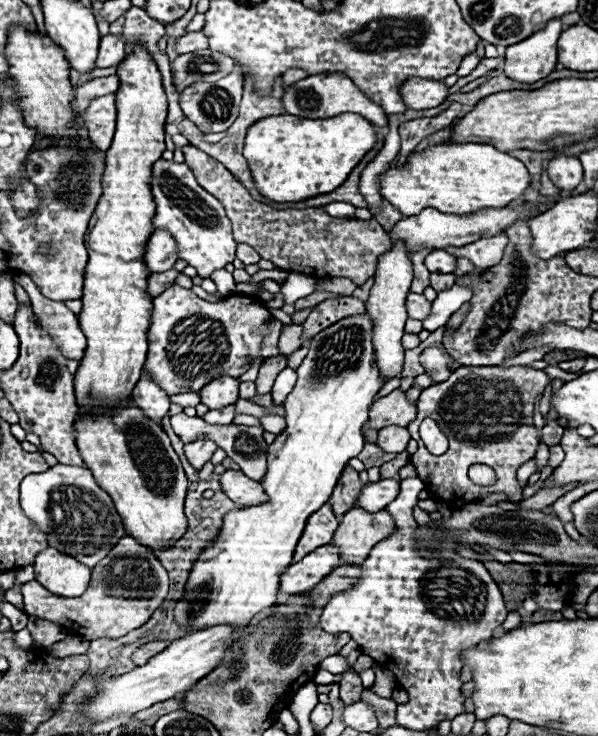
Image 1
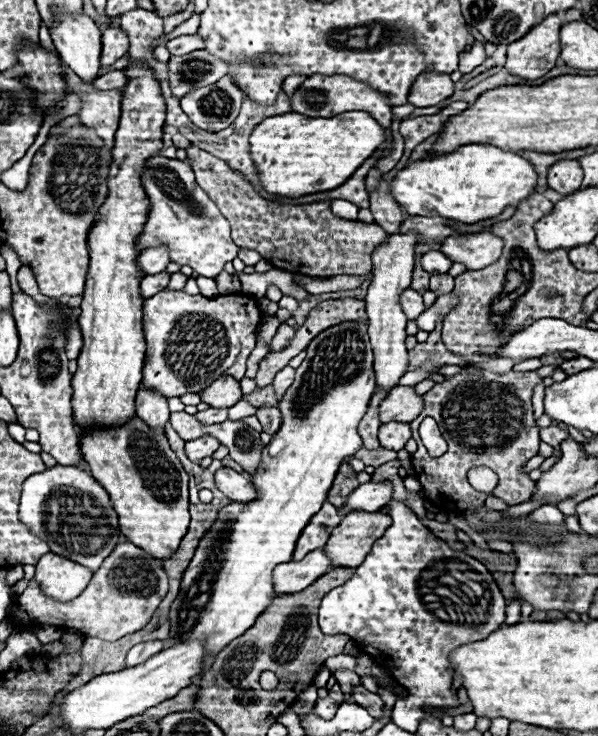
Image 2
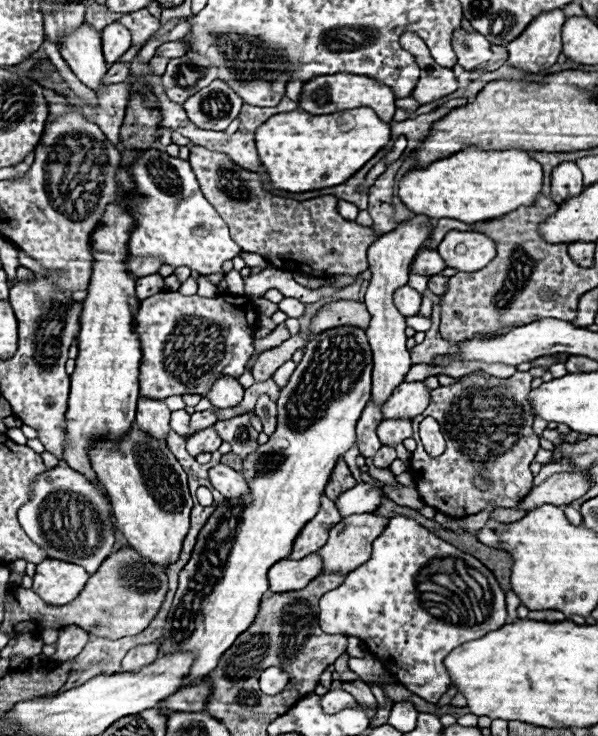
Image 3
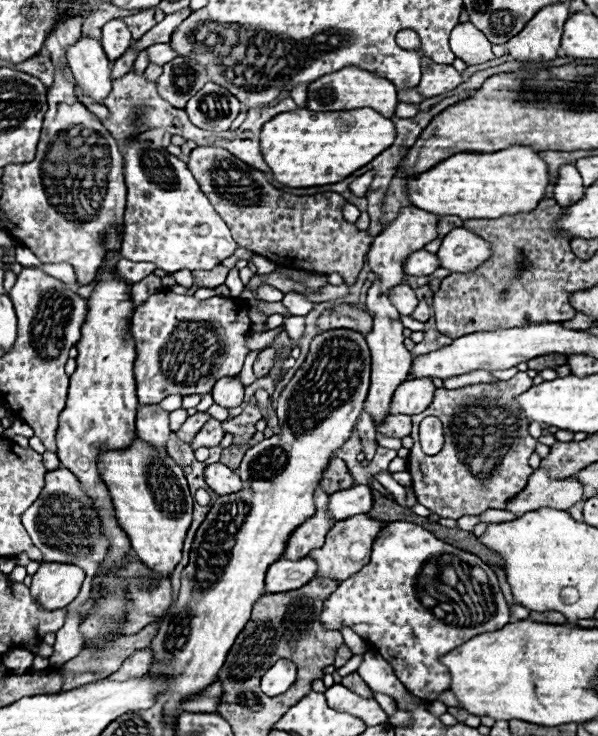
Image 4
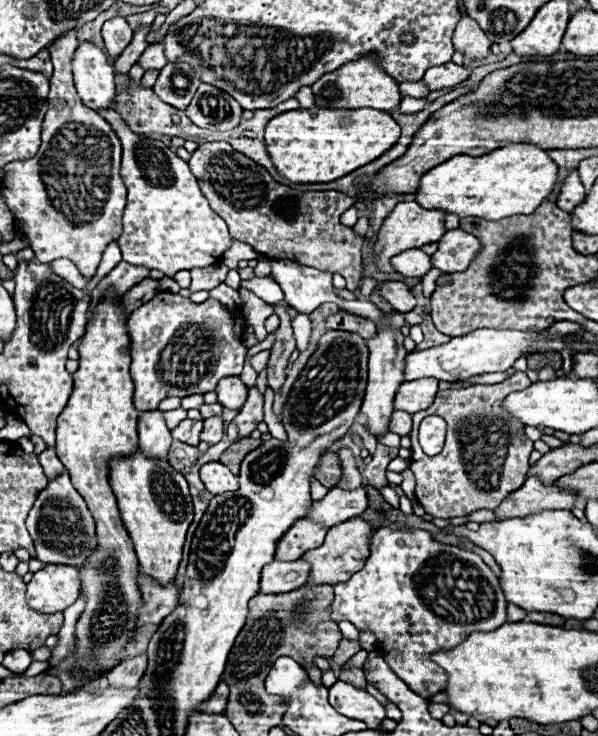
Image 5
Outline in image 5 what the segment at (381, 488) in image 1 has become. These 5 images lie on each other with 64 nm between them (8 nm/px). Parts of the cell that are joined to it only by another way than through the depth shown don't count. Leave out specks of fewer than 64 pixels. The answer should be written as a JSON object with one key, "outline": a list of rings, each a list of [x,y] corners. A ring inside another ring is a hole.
{"outline":[[[364,486],[356,490],[334,488],[324,496],[324,500],[312,504],[306,518],[328,524],[328,526],[336,526],[354,516],[360,516],[366,508],[368,508],[368,496]]]}

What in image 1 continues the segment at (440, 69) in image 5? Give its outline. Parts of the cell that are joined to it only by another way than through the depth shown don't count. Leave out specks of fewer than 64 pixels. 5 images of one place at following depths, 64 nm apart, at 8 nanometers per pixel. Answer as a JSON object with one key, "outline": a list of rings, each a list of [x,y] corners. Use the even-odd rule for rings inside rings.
{"outline":[[[406,78],[400,86],[400,96],[406,108],[428,110],[440,106],[448,96],[448,86],[442,80]]]}

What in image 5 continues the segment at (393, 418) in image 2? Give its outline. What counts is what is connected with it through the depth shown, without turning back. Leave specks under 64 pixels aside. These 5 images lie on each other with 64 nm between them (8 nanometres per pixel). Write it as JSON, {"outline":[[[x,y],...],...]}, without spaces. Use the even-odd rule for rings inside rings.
{"outline":[[[420,378],[420,380],[404,382],[396,390],[394,410],[404,410],[408,414],[416,414],[416,412],[420,412],[432,404],[436,390],[438,390],[436,378]]]}

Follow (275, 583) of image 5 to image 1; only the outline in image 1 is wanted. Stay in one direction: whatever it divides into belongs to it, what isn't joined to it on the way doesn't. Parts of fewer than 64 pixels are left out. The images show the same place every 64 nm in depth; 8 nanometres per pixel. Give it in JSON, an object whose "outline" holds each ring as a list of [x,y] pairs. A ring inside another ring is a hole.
{"outline":[[[326,544],[310,552],[296,564],[290,564],[280,580],[280,592],[300,594],[312,590],[320,580],[324,580],[336,566],[340,566],[340,548]]]}

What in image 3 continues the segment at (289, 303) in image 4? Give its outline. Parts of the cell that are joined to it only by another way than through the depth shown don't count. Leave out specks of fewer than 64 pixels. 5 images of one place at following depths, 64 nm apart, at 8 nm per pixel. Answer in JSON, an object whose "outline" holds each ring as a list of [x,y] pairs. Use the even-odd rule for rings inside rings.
{"outline":[[[284,298],[278,306],[280,306],[280,310],[286,312],[290,318],[298,318],[298,316],[304,314],[304,304],[294,298]]]}

